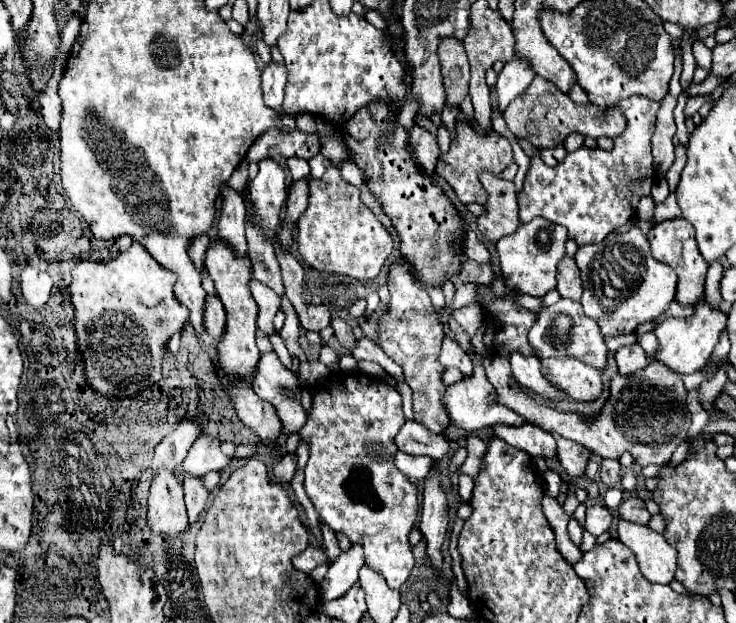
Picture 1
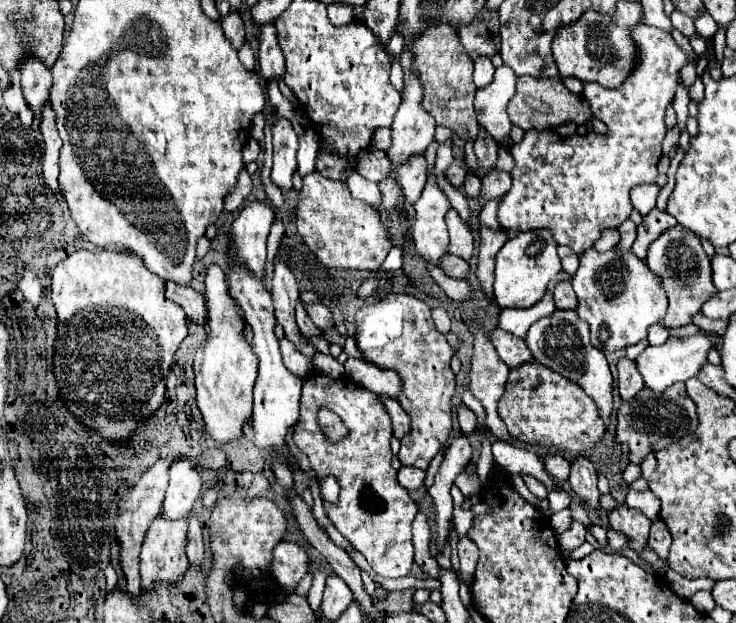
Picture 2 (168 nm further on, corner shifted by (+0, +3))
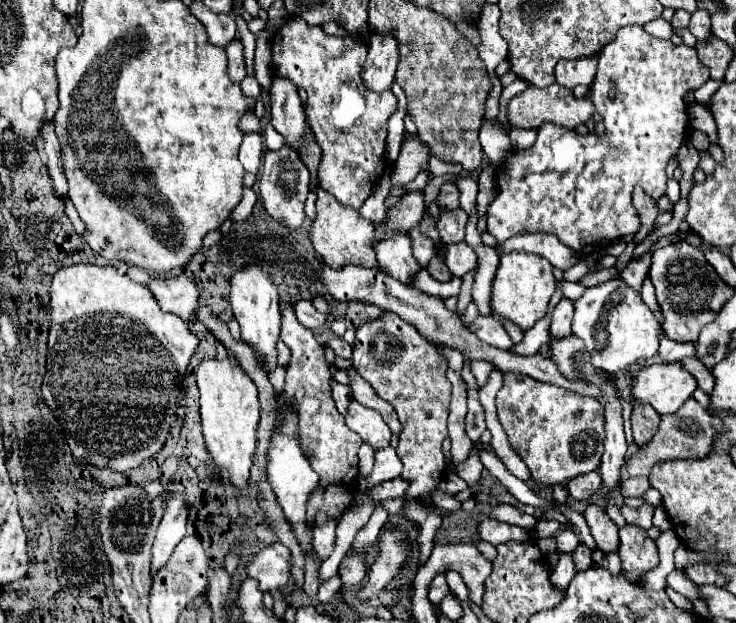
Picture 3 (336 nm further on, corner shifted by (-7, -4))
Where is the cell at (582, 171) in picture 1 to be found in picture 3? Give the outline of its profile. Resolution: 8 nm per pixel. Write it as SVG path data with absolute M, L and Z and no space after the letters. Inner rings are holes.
M642 26L620 28L614 40L600 52L598 72L590 88L590 100L604 120L606 134L580 136L556 124L542 124L532 148L512 150L498 166L496 198L486 212L488 232L496 236L498 242L516 234L554 234L580 256L588 256L626 234L636 234L640 230L640 220L632 206L632 190L642 186L654 200L666 192L666 164L670 156L678 152L678 146L688 140L690 132L684 94L700 88L708 78L708 68L700 62L694 48L686 44L676 46L670 40L650 36ZM610 88L618 88L614 96L610 96Z

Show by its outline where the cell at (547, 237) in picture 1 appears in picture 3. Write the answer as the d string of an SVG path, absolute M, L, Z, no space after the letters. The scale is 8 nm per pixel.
M510 252L500 258L500 266L496 270L494 286L492 286L492 308L518 324L522 330L528 330L546 314L550 296L556 292L556 278L554 278L554 266L538 256L538 254L526 254L526 252Z

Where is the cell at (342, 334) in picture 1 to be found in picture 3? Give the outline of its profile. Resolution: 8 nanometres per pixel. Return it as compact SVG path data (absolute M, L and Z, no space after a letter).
M298 300L294 302L294 312L300 320L300 324L304 324L306 328L310 330L316 330L316 328L322 328L326 324L326 314L320 314L310 300Z

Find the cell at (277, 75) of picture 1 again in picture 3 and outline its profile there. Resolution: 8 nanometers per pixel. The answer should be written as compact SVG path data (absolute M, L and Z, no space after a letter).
M284 146L276 152L266 152L264 164L262 164L262 176L260 176L260 194L264 200L264 208L274 216L276 222L284 224L286 228L294 230L300 228L304 222L304 200L308 194L308 184L310 184L310 172L298 152L290 146Z

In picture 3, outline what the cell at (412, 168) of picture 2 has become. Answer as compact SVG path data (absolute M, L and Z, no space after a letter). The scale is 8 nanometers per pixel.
M410 192L402 198L402 202L398 204L398 208L394 208L394 212L390 214L390 222L386 228L376 228L376 242L382 240L382 236L386 236L386 232L390 232L390 228L398 228L398 232L410 232L418 220L424 216L424 192Z

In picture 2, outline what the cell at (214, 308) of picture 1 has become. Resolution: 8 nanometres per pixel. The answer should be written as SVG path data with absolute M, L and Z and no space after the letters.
M165 281L165 297L181 305L189 321L199 325L205 323L207 309L205 309L205 295L201 291L195 291L189 285L175 285L175 281Z

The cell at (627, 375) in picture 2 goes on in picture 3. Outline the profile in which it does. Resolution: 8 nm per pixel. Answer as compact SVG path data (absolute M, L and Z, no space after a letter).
M640 402L634 404L632 432L634 432L634 442L638 446L646 444L650 436L654 436L654 430L658 430L658 424L660 424L660 414L650 404L640 404Z

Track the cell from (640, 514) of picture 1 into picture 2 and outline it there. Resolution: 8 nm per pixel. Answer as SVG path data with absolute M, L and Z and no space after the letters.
M619 505L609 515L609 525L613 531L623 533L629 539L629 547L637 553L641 553L647 545L647 535L651 521L637 509L631 509L627 505Z

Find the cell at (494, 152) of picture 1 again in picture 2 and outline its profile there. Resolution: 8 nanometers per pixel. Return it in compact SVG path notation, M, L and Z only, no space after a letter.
M453 161L453 165L447 169L447 181L455 187L461 187L465 183L465 173L467 173L467 167L459 161Z

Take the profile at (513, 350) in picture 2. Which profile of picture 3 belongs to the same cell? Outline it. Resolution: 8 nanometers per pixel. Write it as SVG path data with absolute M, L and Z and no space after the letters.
M478 316L470 326L470 332L474 332L482 342L500 348L500 350L510 350L514 342L510 336L504 332L502 324L494 316Z

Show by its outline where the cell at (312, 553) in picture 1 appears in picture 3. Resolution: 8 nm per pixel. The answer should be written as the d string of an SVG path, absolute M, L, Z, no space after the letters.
M274 542L254 556L248 564L248 576L256 578L264 592L280 590L292 580L290 558L292 552L282 542Z

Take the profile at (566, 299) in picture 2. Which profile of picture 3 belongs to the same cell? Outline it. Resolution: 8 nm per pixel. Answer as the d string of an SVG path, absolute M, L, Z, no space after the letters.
M562 298L558 302L558 306L554 308L554 314L552 314L552 326L550 326L552 338L570 336L572 318L574 318L574 302L568 298Z

